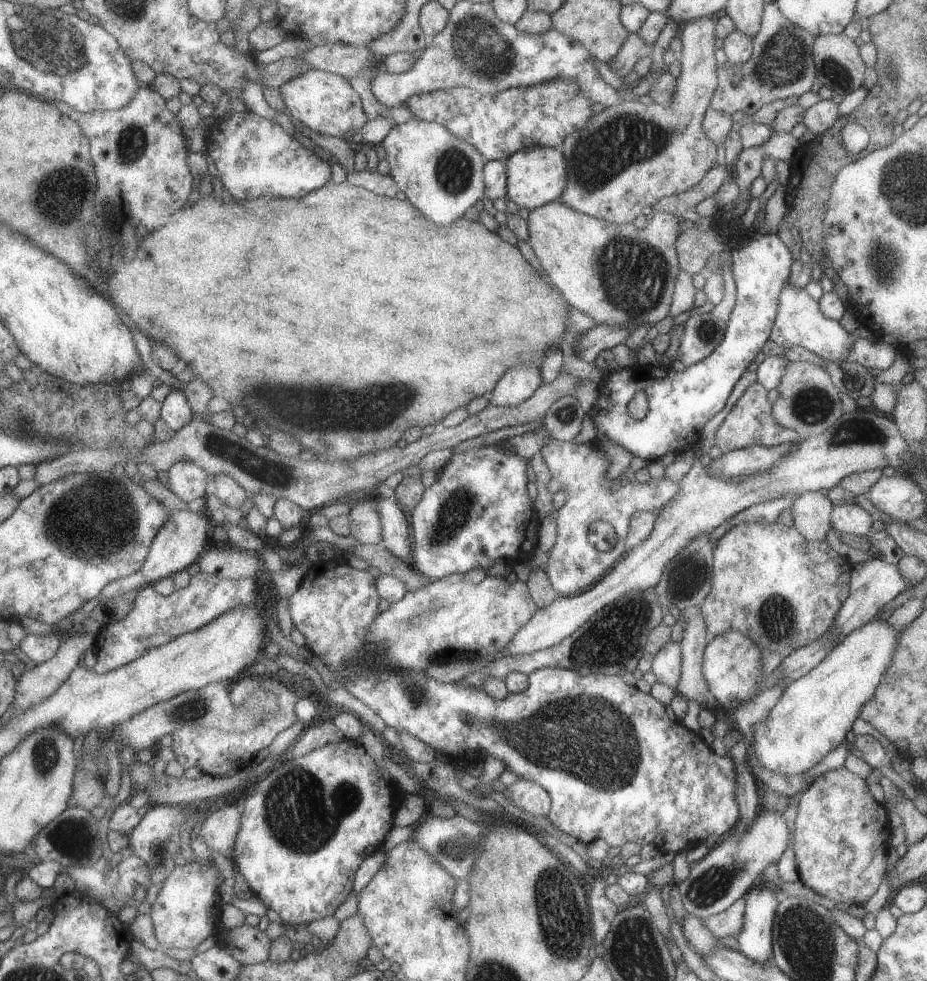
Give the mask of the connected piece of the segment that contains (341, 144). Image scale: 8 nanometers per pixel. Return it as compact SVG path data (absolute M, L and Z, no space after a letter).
M286 108L283 113L288 116L291 124L297 131L309 138L313 144L320 146L323 150L327 150L332 156L332 161L342 164L347 173L349 171L355 171L354 153L351 150L351 147L349 147L349 142L346 142L345 139L322 135L318 132L311 131L310 128L307 128L302 122L299 122L299 120L289 115Z

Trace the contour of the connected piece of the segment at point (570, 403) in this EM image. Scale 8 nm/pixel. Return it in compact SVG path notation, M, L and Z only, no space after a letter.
M565 395L551 403L542 423L548 436L556 441L571 441L581 430L583 410L573 395Z

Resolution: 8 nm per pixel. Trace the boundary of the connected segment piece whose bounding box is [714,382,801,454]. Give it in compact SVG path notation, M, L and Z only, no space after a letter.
M755 382L744 390L737 402L732 406L724 419L717 423L714 445L722 454L735 449L744 449L753 445L772 447L781 443L797 443L801 438L793 429L779 426L772 417L772 406L765 399L768 390Z

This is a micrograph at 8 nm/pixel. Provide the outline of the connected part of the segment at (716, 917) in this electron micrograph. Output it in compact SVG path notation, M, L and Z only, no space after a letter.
M746 895L740 896L729 908L702 920L703 924L717 937L736 937L742 929Z

